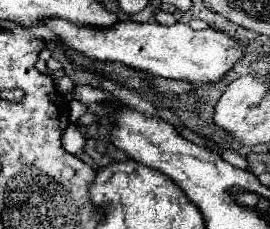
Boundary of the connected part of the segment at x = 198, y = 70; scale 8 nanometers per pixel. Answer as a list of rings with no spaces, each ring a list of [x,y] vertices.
[[[43,22],[41,28],[49,28],[61,36],[61,40],[69,46],[95,60],[121,62],[147,72],[151,76],[163,76],[171,80],[183,80],[189,84],[215,84],[219,82],[245,54],[245,48],[237,38],[229,36],[219,28],[193,30],[191,26],[177,22],[173,26],[153,24],[137,24],[137,22],[117,22],[113,28],[77,28],[71,22]]]

